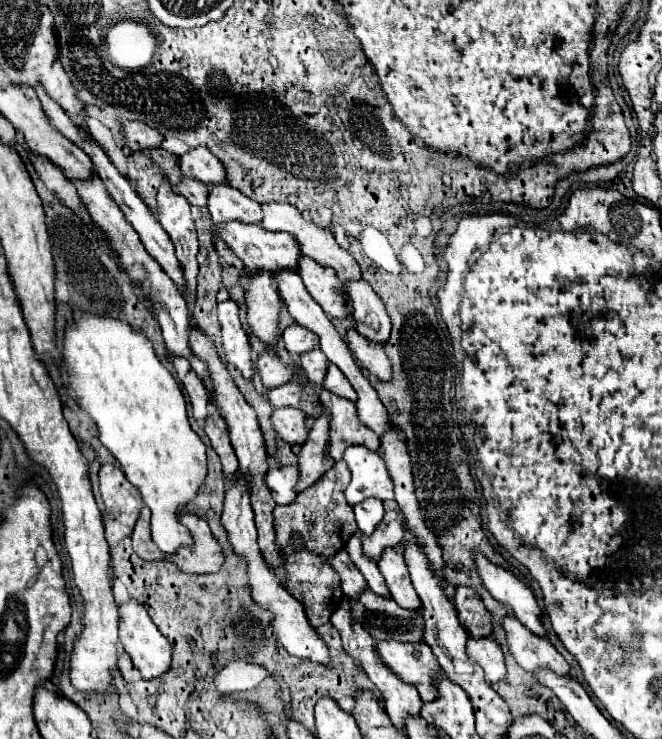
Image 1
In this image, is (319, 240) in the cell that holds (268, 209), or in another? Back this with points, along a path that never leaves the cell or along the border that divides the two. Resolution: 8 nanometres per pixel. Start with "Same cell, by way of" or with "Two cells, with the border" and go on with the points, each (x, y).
Same cell, by way of (293, 220)

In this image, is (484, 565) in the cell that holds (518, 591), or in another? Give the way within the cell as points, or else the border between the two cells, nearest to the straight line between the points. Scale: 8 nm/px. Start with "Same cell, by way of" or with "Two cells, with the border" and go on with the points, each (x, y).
Same cell, by way of (498, 584)

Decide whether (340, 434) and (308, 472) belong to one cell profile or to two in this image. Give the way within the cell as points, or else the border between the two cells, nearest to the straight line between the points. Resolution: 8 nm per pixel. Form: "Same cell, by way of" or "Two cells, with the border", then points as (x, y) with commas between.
Two cells, with the border (327, 413), (330, 417), (330, 438), (328, 455), (335, 462)

